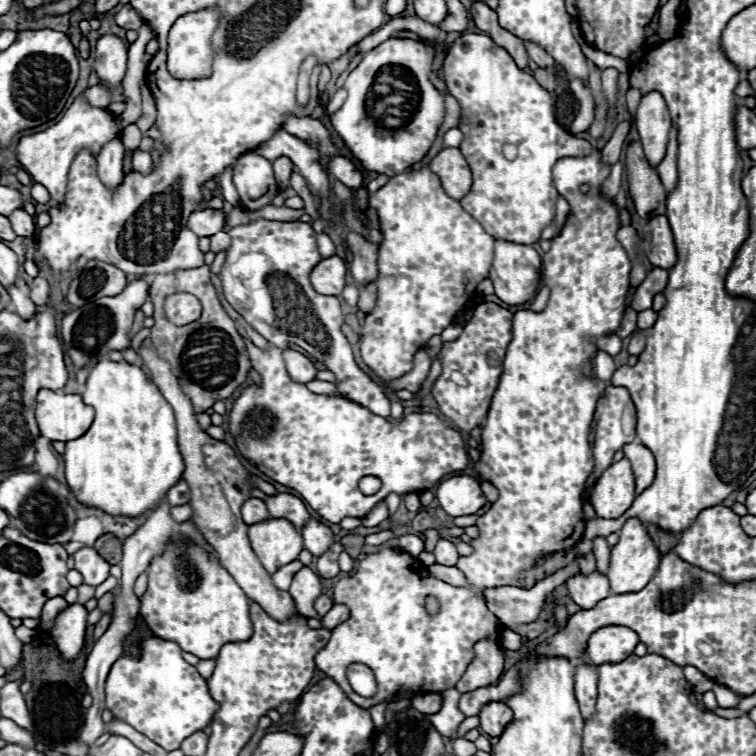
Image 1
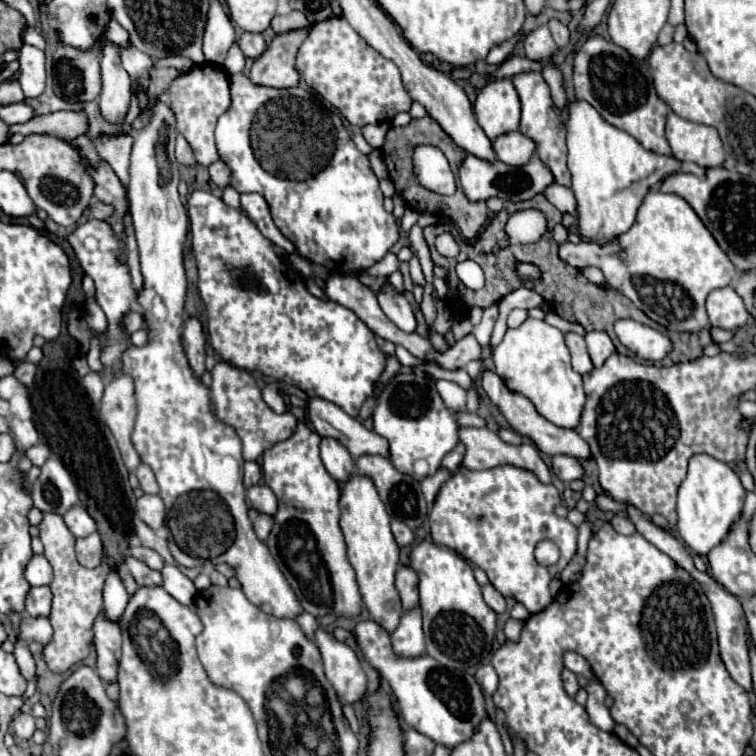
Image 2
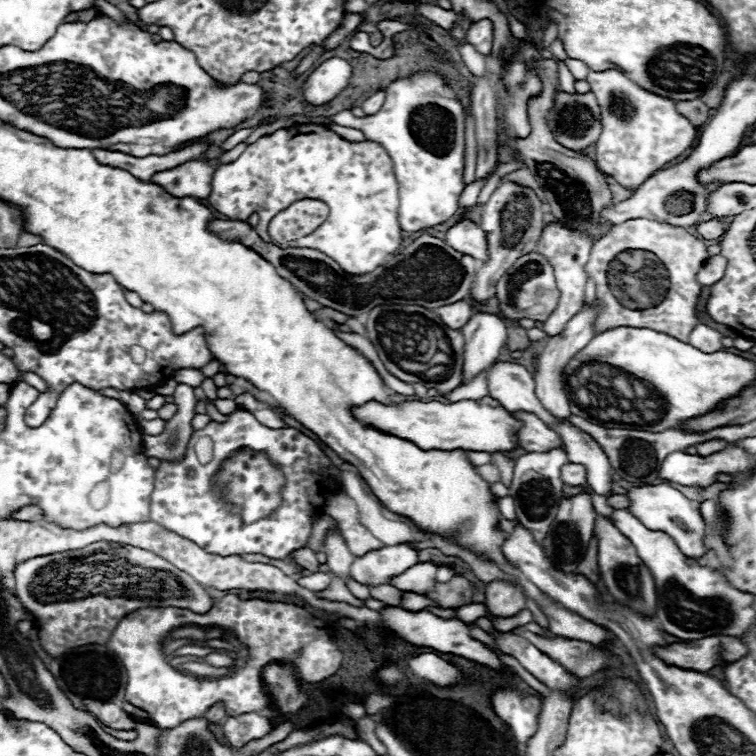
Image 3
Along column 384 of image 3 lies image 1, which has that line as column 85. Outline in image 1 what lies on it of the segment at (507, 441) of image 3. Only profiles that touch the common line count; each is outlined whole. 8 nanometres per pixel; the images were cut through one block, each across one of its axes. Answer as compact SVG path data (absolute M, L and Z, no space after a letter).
M52 390L38 392L36 422L40 436L48 440L76 440L80 438L94 420L94 408L82 402L78 394L64 394Z

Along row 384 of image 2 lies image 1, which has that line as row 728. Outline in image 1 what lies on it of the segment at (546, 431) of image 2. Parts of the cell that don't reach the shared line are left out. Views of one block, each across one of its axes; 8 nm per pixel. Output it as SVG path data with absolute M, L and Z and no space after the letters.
M504 702L486 704L478 716L480 716L480 728L488 736L500 736L514 718L512 708L508 708L508 704L504 704Z

